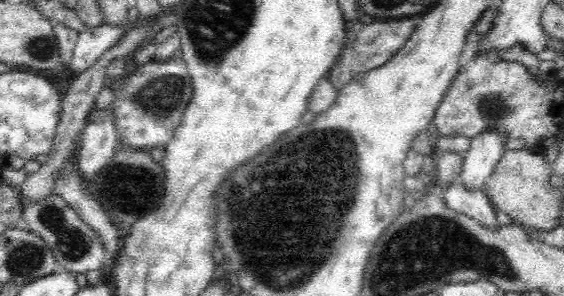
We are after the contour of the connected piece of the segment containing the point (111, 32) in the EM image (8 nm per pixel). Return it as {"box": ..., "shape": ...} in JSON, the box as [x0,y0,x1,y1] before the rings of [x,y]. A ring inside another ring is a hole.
{"box":[69,24,130,74],"shape":[[[102,24],[83,31],[78,35],[69,68],[78,74],[89,69],[95,65],[104,51],[113,47],[123,37],[128,29],[130,29],[129,24],[128,27],[111,27]]]}

